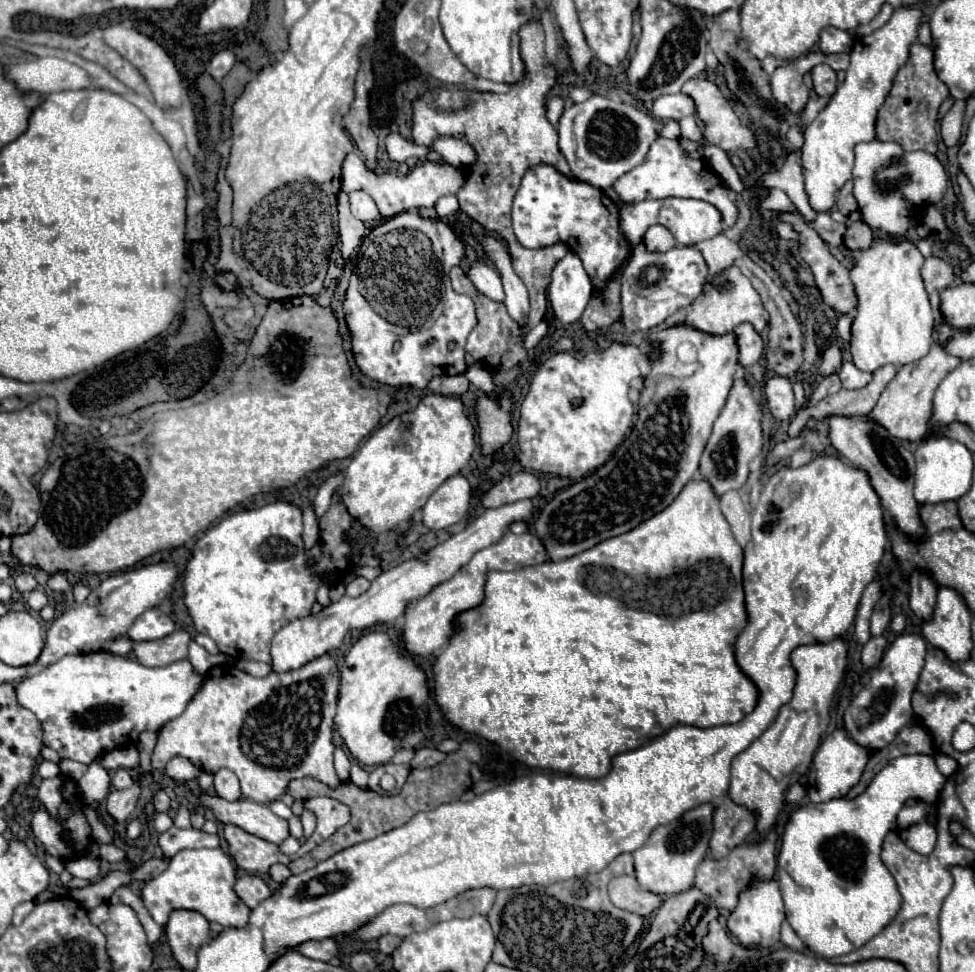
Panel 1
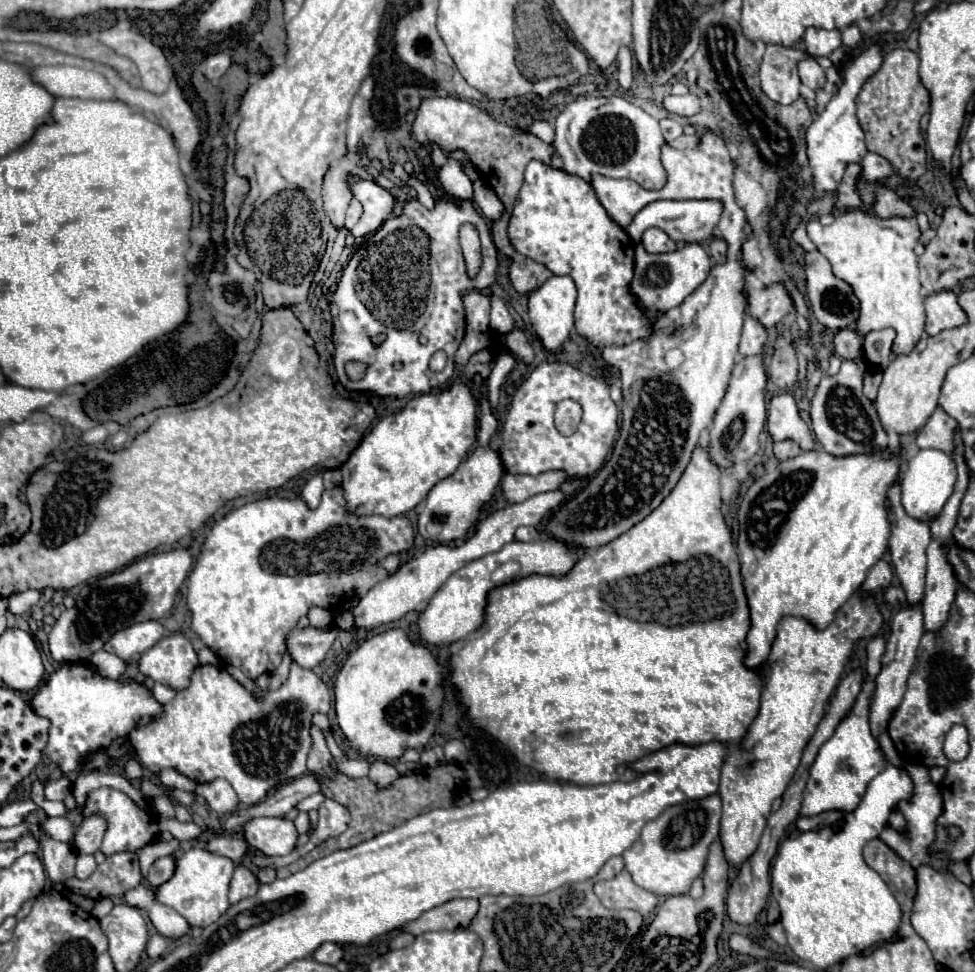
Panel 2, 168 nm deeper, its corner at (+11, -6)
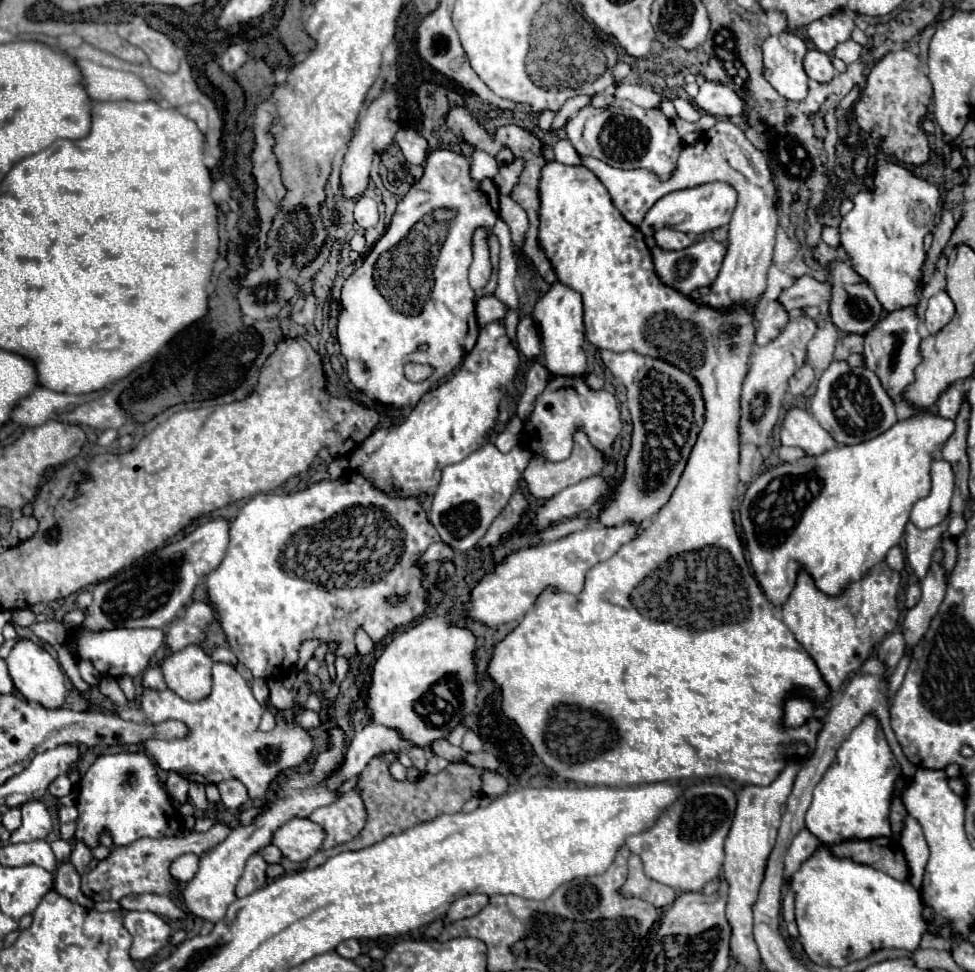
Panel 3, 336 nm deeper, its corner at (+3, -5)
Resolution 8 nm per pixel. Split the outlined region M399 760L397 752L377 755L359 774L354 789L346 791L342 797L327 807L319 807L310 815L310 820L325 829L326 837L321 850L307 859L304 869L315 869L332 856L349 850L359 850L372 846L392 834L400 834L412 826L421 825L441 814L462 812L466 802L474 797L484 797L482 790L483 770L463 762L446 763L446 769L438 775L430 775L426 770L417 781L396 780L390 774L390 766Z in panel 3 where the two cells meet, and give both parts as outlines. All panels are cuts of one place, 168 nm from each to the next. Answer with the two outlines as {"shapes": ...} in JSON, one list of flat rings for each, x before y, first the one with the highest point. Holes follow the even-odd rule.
{"shapes":[[[385,752,377,755,368,763,368,766,359,774,356,788,360,789,364,800,367,821,364,829,357,837,347,843,337,845,330,850,319,850,313,857,307,859,304,869,315,869,332,856,349,850,359,850,372,846,392,834,400,834,412,826,421,825,441,814,456,814,462,812,466,802,474,797,484,797,482,790,483,770,474,765,463,762,446,763,446,769,438,775,430,775,426,770,417,781,396,780,390,774,390,766,399,760,397,752]],[[350,789,331,805,315,809,310,820,325,829,326,837,321,850,330,850,351,841,364,829,367,821,360,789]]]}

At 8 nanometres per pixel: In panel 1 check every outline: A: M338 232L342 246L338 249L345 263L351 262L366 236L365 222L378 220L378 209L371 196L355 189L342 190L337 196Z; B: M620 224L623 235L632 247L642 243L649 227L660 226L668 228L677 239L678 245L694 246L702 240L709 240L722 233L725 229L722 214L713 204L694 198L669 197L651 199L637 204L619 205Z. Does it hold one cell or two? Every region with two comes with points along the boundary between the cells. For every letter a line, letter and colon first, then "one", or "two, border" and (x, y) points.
A: two, border (348, 192), (349, 209), (364, 222)
B: one

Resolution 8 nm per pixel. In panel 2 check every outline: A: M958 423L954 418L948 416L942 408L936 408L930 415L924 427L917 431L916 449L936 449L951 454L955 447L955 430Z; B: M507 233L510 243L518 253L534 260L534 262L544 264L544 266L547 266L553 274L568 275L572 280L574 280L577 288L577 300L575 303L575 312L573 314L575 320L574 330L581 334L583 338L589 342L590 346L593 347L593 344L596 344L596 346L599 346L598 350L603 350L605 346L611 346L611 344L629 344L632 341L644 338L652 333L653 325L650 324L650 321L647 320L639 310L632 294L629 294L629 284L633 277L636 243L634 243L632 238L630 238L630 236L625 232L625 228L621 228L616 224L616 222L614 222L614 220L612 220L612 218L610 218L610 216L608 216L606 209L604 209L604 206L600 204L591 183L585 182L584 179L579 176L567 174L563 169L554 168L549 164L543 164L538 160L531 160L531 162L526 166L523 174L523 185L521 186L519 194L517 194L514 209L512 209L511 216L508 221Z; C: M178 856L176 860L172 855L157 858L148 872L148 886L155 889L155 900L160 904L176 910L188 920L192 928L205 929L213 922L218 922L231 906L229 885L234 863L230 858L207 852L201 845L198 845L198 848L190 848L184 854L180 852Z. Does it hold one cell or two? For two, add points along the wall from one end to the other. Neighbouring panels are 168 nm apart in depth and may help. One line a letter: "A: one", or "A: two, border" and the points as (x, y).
A: one
B: one
C: two, border (175, 860), (174, 868), (169, 878), (155, 889)

